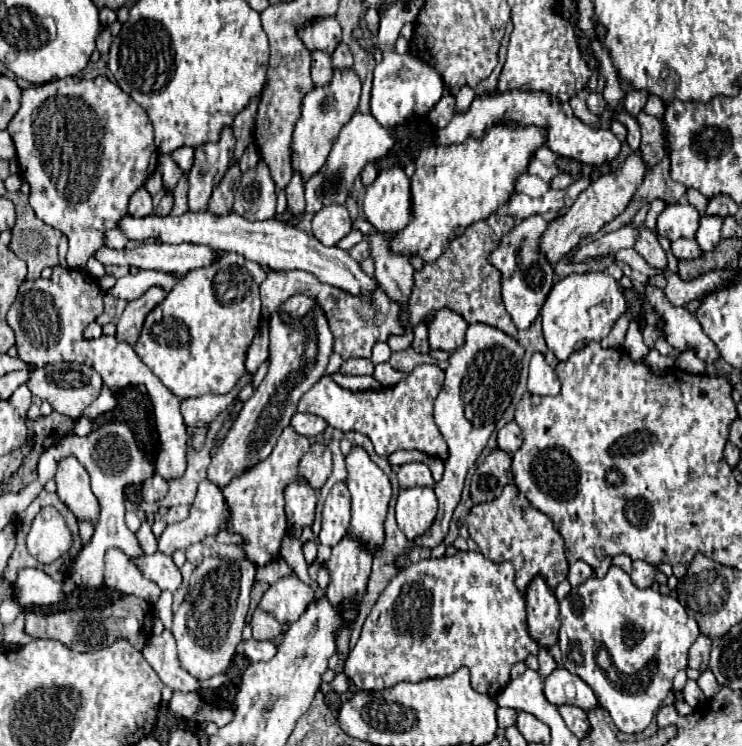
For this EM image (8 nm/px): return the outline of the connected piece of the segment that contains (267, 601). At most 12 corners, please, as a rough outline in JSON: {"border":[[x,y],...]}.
{"border":[[296,575],[268,587],[260,607],[292,625],[314,601]]}

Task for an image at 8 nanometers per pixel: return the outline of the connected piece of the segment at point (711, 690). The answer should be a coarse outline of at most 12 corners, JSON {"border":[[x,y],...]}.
{"border":[[710,669],[698,677],[698,687],[712,699],[720,685]]}

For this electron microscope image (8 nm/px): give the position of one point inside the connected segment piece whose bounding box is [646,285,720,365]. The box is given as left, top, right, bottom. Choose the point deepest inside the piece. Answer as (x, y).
(682, 331)

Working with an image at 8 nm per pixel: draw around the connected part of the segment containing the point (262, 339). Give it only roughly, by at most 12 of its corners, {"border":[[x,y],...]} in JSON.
{"border":[[264,321],[246,351],[246,373],[268,359],[268,323]]}

